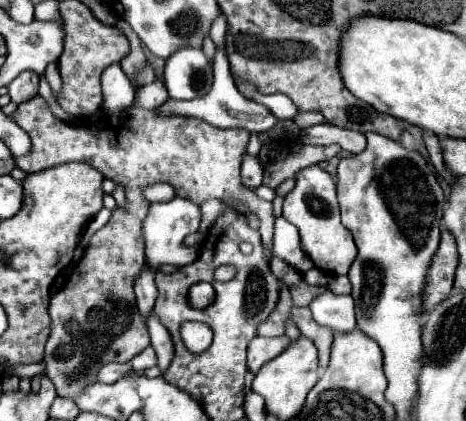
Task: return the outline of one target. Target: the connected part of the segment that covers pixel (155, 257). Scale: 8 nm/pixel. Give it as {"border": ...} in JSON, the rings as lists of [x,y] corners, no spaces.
{"border":[[[172,198],[170,202],[156,202],[150,204],[150,210],[142,222],[142,236],[146,244],[146,266],[158,270],[162,264],[176,264],[186,266],[198,258],[196,248],[184,246],[184,238],[200,228],[200,206],[186,200],[186,198]]]}

